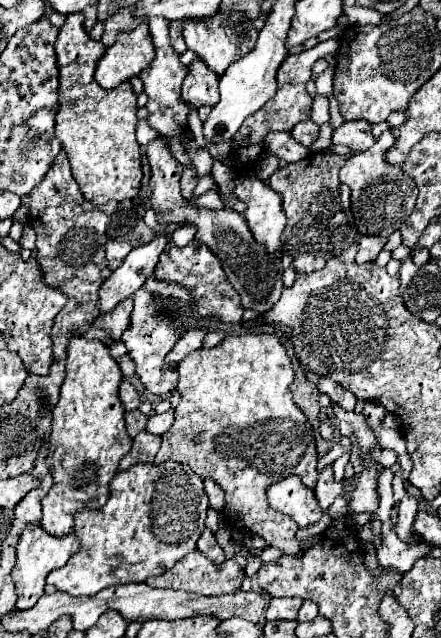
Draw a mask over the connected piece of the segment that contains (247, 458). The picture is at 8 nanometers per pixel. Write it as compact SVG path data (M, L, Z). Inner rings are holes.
M276 334L226 336L214 348L198 348L190 352L178 364L178 374L180 380L176 390L180 392L182 402L176 408L172 428L162 434L162 446L154 464L174 460L190 466L200 478L214 480L226 492L224 514L228 520L242 520L246 530L262 536L272 548L278 548L288 556L298 556L300 544L296 540L296 522L278 510L272 510L264 496L272 482L288 474L298 474L308 488L314 488L318 478L314 436L312 430L306 428L306 416L292 400L290 384L294 380L294 368L280 338ZM194 436L200 436L200 440L194 442Z

